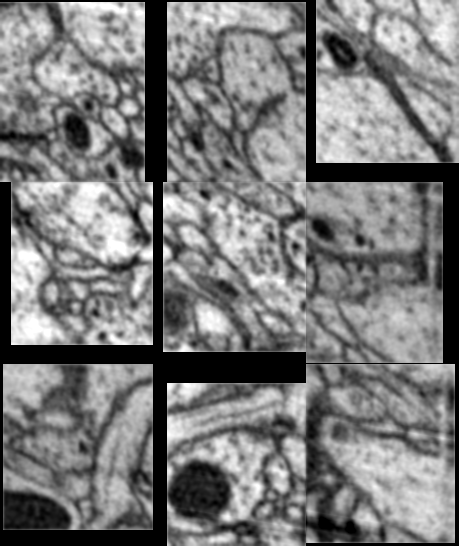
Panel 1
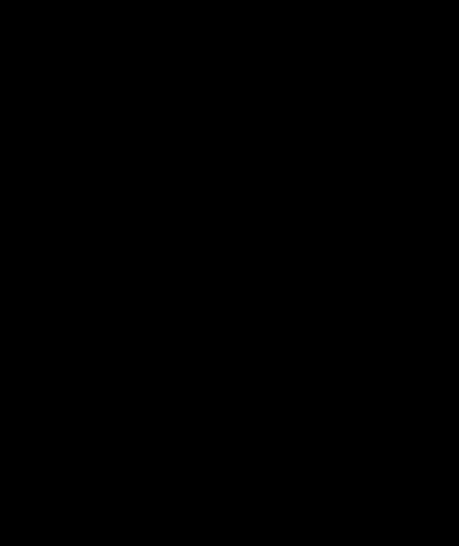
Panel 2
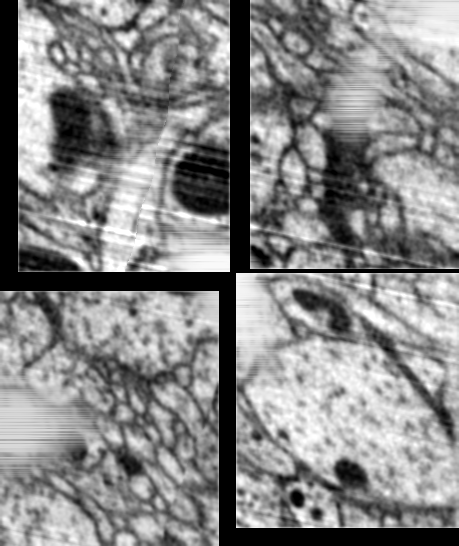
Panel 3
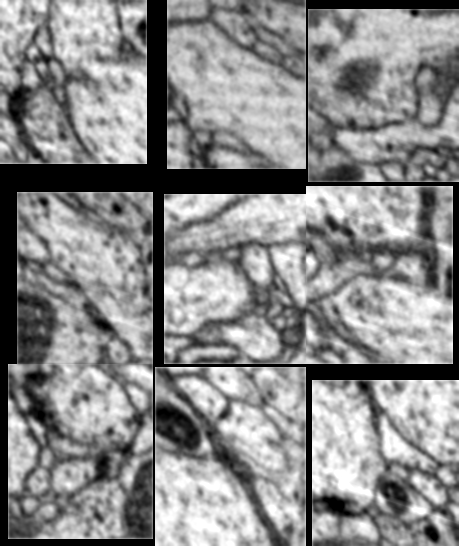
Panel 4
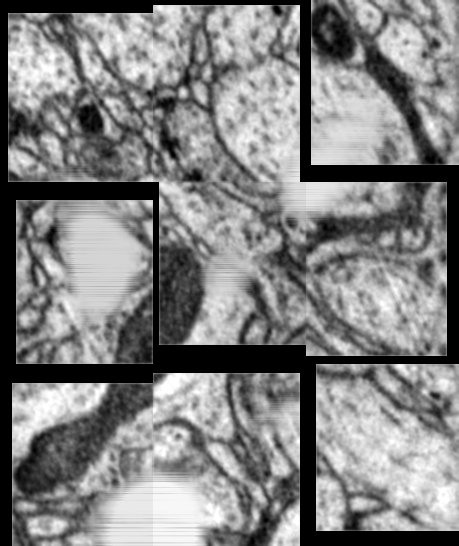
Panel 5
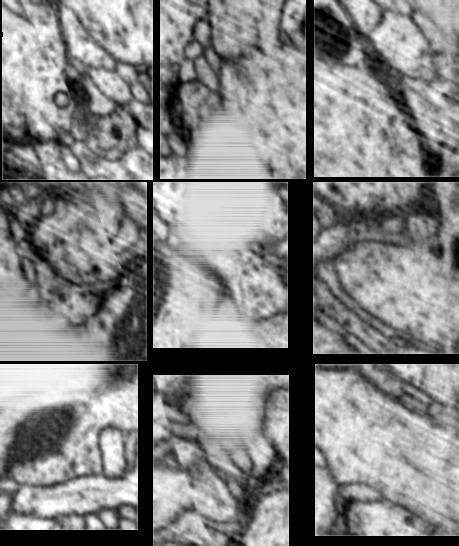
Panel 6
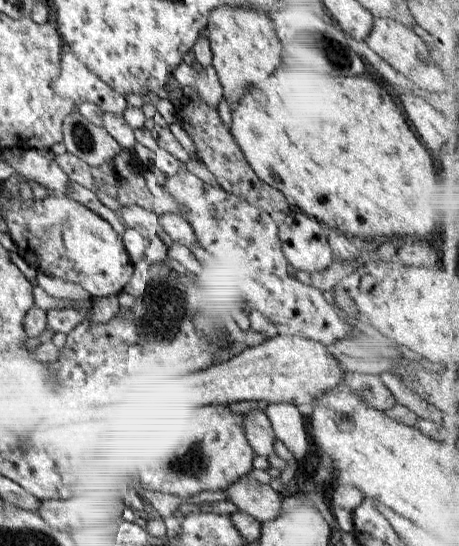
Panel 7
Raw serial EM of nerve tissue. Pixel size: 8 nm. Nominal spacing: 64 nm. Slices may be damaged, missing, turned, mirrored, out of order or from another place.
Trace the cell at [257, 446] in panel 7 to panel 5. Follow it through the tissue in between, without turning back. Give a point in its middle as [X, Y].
[164, 322]

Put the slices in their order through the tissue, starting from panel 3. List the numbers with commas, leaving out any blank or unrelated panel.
3, 1, 7, 4, 6, 5

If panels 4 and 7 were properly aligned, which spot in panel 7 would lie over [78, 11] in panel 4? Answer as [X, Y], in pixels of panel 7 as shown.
[239, 15]

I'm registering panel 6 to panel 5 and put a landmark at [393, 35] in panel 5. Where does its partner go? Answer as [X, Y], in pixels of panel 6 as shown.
[388, 30]

